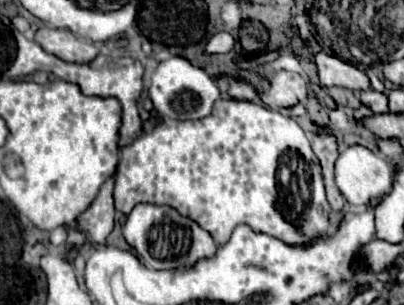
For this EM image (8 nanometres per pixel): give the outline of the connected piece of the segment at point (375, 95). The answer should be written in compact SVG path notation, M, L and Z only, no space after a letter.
M372 88L362 92L362 104L366 108L370 108L374 114L386 114L388 112L388 98L380 92L374 92Z

